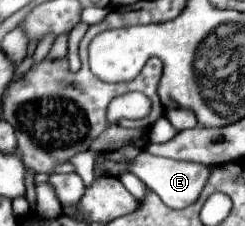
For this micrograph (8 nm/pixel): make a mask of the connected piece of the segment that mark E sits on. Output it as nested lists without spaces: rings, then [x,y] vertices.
[[[139,153],[133,161],[127,161],[127,163],[129,163],[129,171],[137,175],[153,193],[157,193],[161,201],[171,209],[183,209],[195,203],[207,179],[213,173],[211,165],[201,165],[201,163],[191,163],[191,161],[173,161],[173,159],[155,157],[149,153]]]

